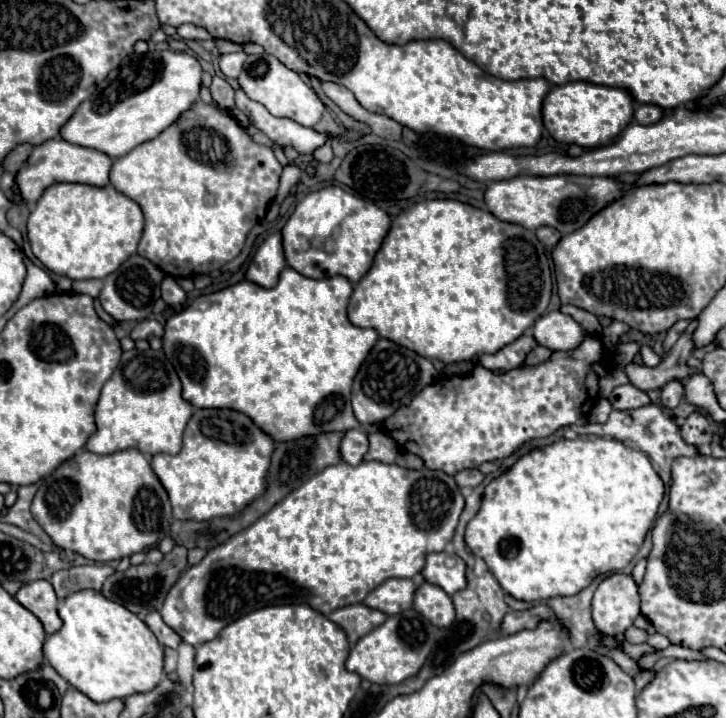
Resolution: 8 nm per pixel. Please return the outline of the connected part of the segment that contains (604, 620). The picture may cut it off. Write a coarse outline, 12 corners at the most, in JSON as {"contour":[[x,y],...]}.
{"contour":[[627,574],[603,580],[591,614],[601,634],[621,638],[639,616]]}

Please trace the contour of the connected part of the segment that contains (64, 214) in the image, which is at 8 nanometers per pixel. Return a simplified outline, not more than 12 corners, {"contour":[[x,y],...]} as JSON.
{"contour":[[53,184],[27,236],[51,272],[105,278],[135,254],[137,202]]}

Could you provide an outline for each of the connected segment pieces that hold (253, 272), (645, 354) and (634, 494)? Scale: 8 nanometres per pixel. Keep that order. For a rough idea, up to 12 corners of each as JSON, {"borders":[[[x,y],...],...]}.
{"borders":[[[281,234],[259,246],[247,280],[273,288],[287,266]],[[642,345],[639,353],[643,363],[657,366],[662,358],[648,345]],[[561,440],[485,486],[465,542],[501,588],[625,568],[665,496],[649,456]]]}

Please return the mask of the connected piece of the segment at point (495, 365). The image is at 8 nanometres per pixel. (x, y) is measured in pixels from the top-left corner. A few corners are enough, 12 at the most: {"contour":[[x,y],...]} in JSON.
{"contour":[[531,334],[517,338],[495,354],[477,356],[489,370],[519,368],[537,348]]}

